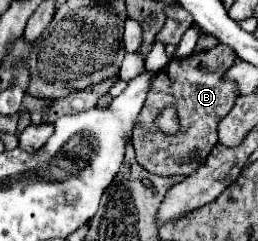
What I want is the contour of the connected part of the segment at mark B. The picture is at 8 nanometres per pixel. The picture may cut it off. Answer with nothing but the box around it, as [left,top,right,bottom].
[132,44,240,176]

